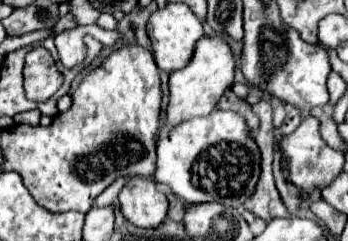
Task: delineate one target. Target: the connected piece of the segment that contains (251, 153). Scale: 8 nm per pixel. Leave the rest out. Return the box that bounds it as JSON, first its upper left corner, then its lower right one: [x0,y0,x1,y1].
[156,111,260,207]

